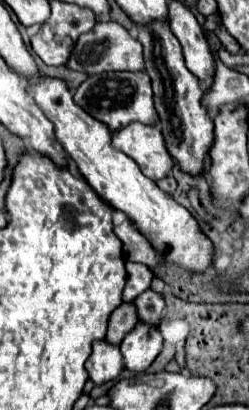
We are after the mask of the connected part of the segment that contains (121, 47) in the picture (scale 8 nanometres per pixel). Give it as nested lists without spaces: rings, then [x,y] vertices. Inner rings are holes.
[[[113,20],[97,22],[91,32],[81,34],[67,66],[71,70],[89,72],[89,74],[101,74],[101,72],[109,72],[109,70],[133,70],[133,72],[137,72],[137,70],[145,68],[143,46],[121,24],[117,24]]]

